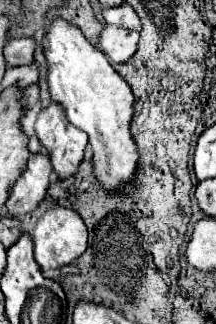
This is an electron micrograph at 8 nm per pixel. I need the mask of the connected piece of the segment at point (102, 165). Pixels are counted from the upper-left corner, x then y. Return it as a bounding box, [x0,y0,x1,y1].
[44,17,138,191]

